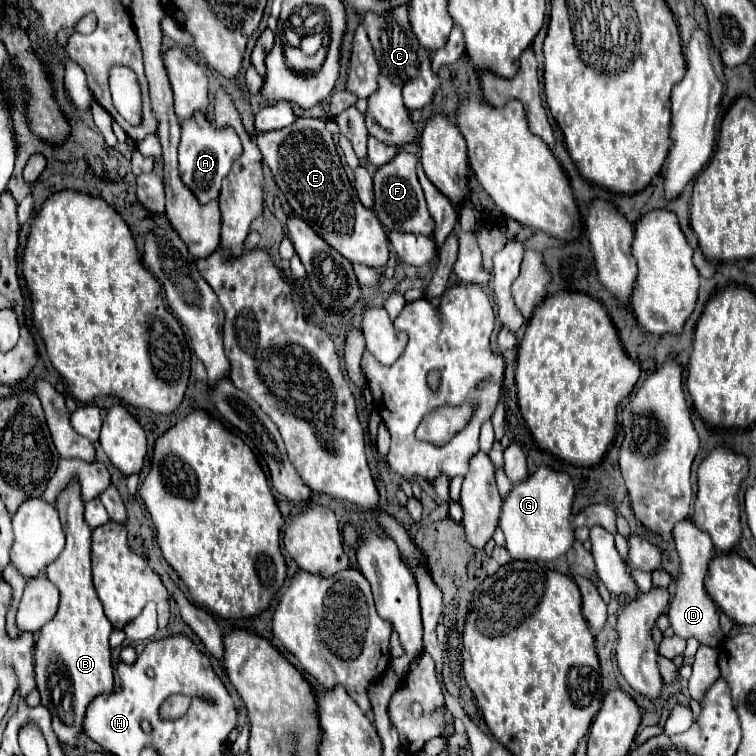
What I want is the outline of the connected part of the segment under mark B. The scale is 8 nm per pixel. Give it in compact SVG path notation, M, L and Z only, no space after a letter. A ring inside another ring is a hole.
M75 482L57 498L57 512L67 536L67 544L59 558L47 566L47 578L59 588L61 602L55 618L37 634L35 646L35 680L41 694L41 704L51 710L53 730L59 742L67 748L77 748L83 734L83 718L87 706L99 694L113 690L113 666L109 636L113 626L105 616L103 604L97 598L91 578L91 530L83 518L83 500ZM63 702L71 702L71 722L63 720Z

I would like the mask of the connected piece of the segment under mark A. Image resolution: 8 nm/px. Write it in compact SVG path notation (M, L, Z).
M203 112L181 122L181 180L199 198L199 202L209 202L219 196L221 182L229 174L235 158L243 152L239 136L231 128L217 128Z

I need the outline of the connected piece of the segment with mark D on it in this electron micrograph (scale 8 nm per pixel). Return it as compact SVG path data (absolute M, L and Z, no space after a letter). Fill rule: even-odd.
M685 518L683 522L675 524L673 538L675 538L679 558L681 558L681 574L677 578L677 592L673 594L671 604L669 604L669 626L679 638L695 636L699 642L711 644L717 648L723 640L723 632L719 628L719 610L703 586L707 564L715 554L711 536L705 530L699 530L689 518Z

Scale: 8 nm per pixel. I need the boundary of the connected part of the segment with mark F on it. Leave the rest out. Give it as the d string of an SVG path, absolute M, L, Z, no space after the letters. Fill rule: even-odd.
M399 152L391 162L381 166L375 176L373 176L373 186L375 186L375 204L373 212L377 214L379 222L383 228L389 230L401 230L401 232L411 232L411 234L423 234L431 236L431 230L435 230L431 222L431 214L427 210L427 202L421 190L421 184L417 180L417 156L411 152Z

